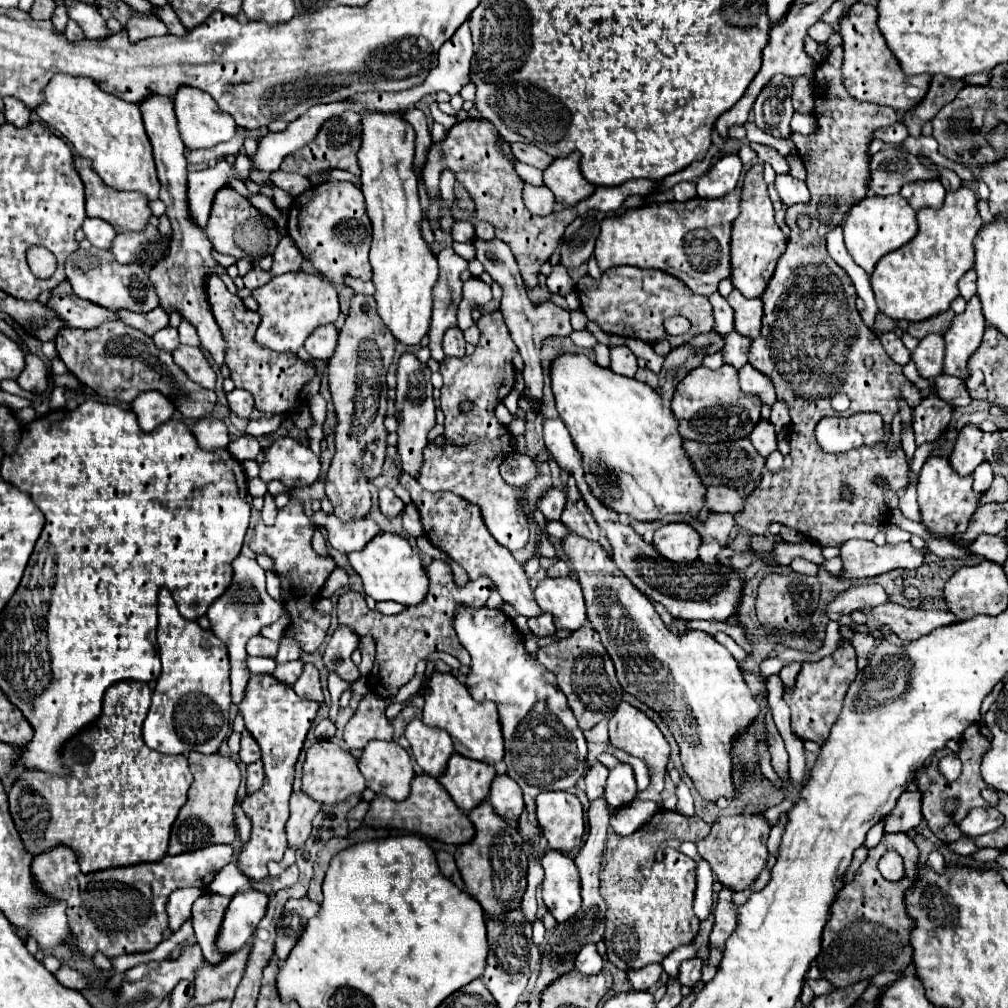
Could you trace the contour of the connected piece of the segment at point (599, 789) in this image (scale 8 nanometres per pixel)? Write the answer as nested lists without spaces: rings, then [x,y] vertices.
[[[596,762],[588,774],[586,774],[586,794],[588,794],[588,800],[596,800],[604,794],[604,786],[606,786],[606,778],[608,778],[608,768],[602,766],[600,762]]]

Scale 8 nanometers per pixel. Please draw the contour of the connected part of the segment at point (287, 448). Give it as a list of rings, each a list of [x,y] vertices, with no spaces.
[[[276,436],[264,450],[260,480],[280,480],[288,488],[312,486],[320,474],[320,458],[292,436]]]

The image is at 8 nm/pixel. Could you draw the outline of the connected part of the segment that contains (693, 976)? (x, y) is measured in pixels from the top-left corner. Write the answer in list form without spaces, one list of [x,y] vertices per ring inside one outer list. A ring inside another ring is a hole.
[[[690,958],[684,960],[680,964],[680,972],[678,972],[678,982],[684,986],[694,986],[700,978],[700,970],[702,970],[702,962],[700,958]]]

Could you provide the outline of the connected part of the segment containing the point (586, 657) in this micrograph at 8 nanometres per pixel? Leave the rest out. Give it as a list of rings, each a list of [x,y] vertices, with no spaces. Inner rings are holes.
[[[582,626],[582,630],[576,630],[568,638],[560,638],[550,646],[540,648],[536,656],[542,666],[556,674],[558,688],[566,694],[568,706],[572,708],[582,730],[590,730],[600,720],[610,716],[610,712],[622,700],[620,698],[622,688],[616,680],[614,664],[610,662],[610,656],[606,654],[602,642],[594,638],[594,630],[590,630],[590,626]]]

